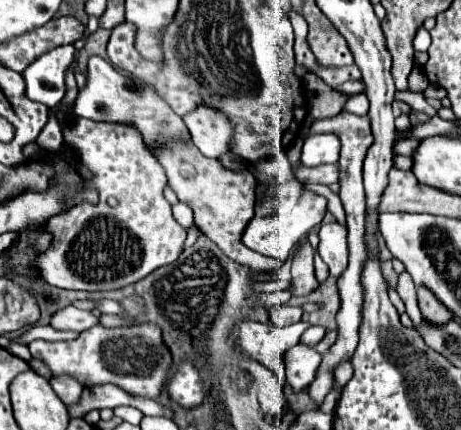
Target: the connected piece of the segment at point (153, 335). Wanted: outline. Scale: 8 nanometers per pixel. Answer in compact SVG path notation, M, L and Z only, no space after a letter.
M143 322L141 326L119 326L111 330L99 324L87 332L81 332L77 340L69 342L33 340L29 350L33 358L39 358L49 366L53 376L71 374L83 386L115 384L129 394L147 398L157 398L161 394L167 368L171 366L171 352L161 340L161 330L149 322Z

